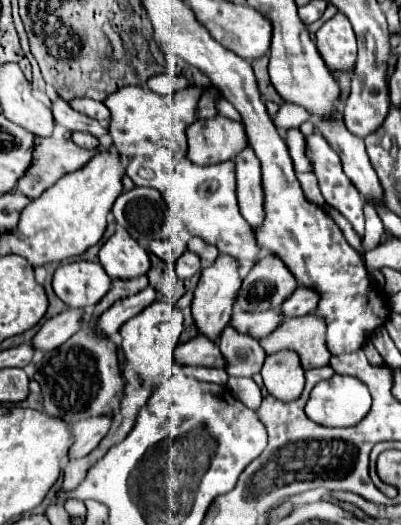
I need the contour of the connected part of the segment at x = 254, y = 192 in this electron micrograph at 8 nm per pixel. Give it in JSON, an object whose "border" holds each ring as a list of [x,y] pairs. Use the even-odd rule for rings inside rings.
{"border":[[[247,146],[235,158],[237,162],[237,198],[243,218],[251,228],[263,224],[263,186],[261,186],[261,164],[253,148]]]}

